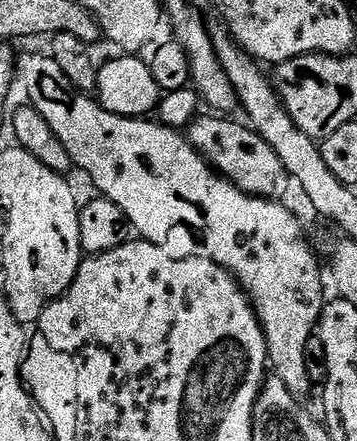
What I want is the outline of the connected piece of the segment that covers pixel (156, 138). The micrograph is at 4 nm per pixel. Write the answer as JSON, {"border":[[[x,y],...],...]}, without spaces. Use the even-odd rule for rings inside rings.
{"border":[[[27,53],[21,59],[21,81],[23,77],[23,87],[27,90],[30,106],[35,107],[37,113],[41,115],[49,123],[49,127],[53,129],[53,133],[57,135],[57,140],[61,141],[61,145],[68,150],[72,164],[93,177],[96,182],[96,189],[102,198],[113,201],[113,205],[121,205],[121,209],[125,209],[125,217],[129,217],[132,228],[136,232],[139,231],[144,240],[149,243],[156,243],[158,247],[167,247],[169,241],[167,238],[174,233],[178,227],[188,227],[191,231],[199,234],[199,243],[203,246],[202,254],[208,259],[212,259],[217,265],[221,265],[227,271],[230,271],[236,279],[239,280],[239,286],[247,293],[247,298],[251,301],[251,306],[255,309],[255,315],[259,318],[259,323],[263,327],[263,332],[267,338],[267,358],[269,360],[270,370],[273,375],[285,383],[288,389],[295,395],[306,397],[311,391],[311,371],[307,368],[307,346],[311,343],[311,337],[316,334],[325,304],[325,296],[323,297],[323,271],[319,268],[319,259],[315,256],[315,251],[311,248],[311,243],[307,240],[307,235],[303,232],[303,227],[299,224],[299,219],[287,207],[282,207],[282,202],[274,199],[265,199],[262,195],[250,195],[248,191],[242,191],[238,185],[229,182],[224,175],[219,174],[202,155],[198,155],[195,147],[191,144],[186,134],[180,133],[176,128],[166,127],[165,124],[152,121],[147,117],[132,117],[129,115],[118,115],[117,113],[109,113],[103,108],[103,104],[98,98],[92,97],[90,94],[78,91],[76,87],[68,81],[65,73],[61,73],[61,65],[57,65],[57,61],[48,57],[43,53]]]}

